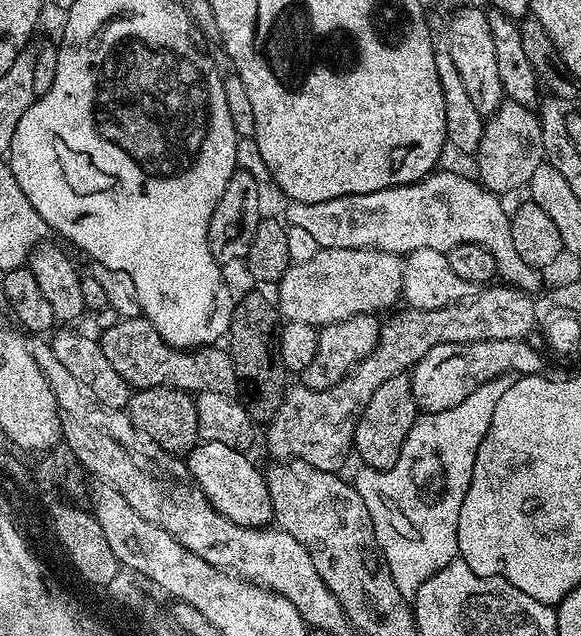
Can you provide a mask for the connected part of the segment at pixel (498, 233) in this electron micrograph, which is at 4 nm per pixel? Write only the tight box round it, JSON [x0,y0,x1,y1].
[288,171,542,293]

